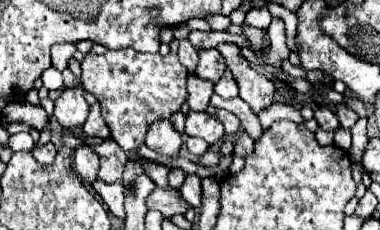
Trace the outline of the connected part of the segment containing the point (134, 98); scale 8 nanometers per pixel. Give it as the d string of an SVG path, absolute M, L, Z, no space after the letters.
M123 48L117 52L107 50L103 56L89 52L81 60L81 70L83 90L97 98L97 102L101 104L103 120L111 130L111 138L129 154L129 162L123 172L123 182L131 184L137 178L137 174L143 174L141 164L135 162L135 150L145 142L145 132L155 120L169 120L175 112L181 110L187 98L187 72L185 68L181 68L177 54L173 52L161 56L135 52L133 48Z

